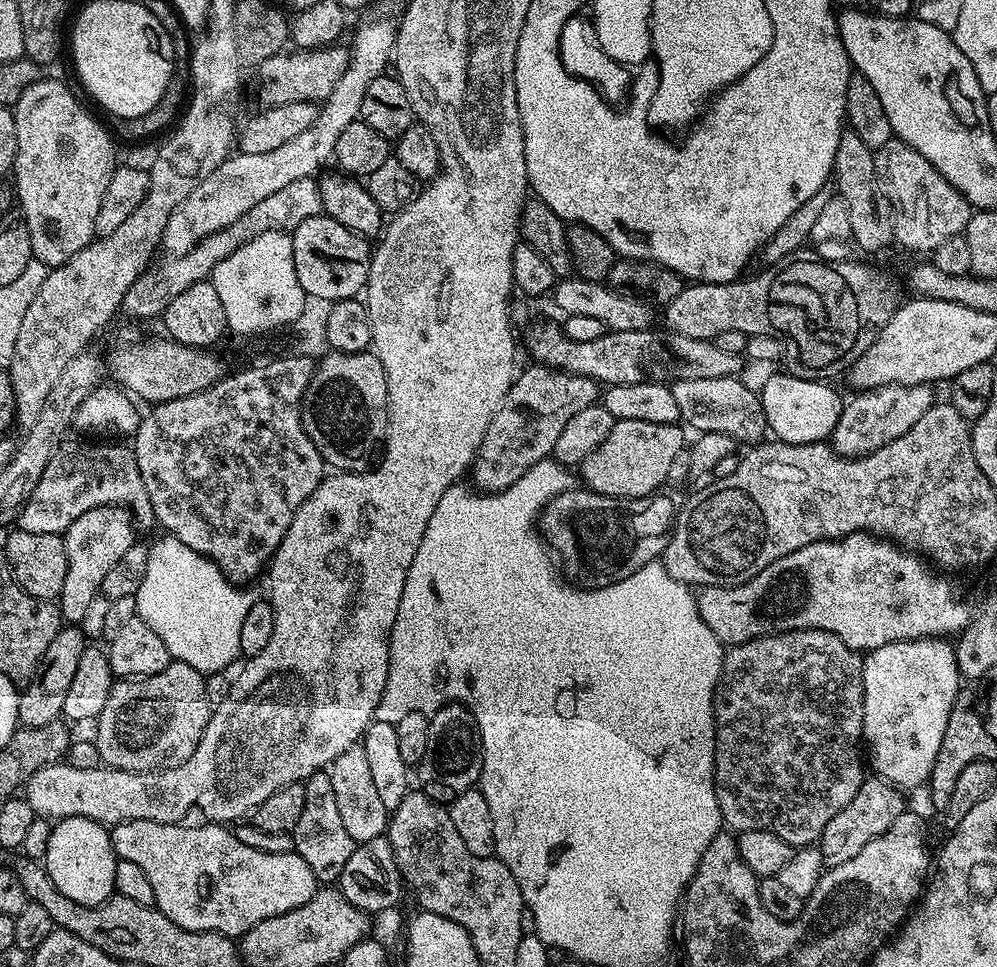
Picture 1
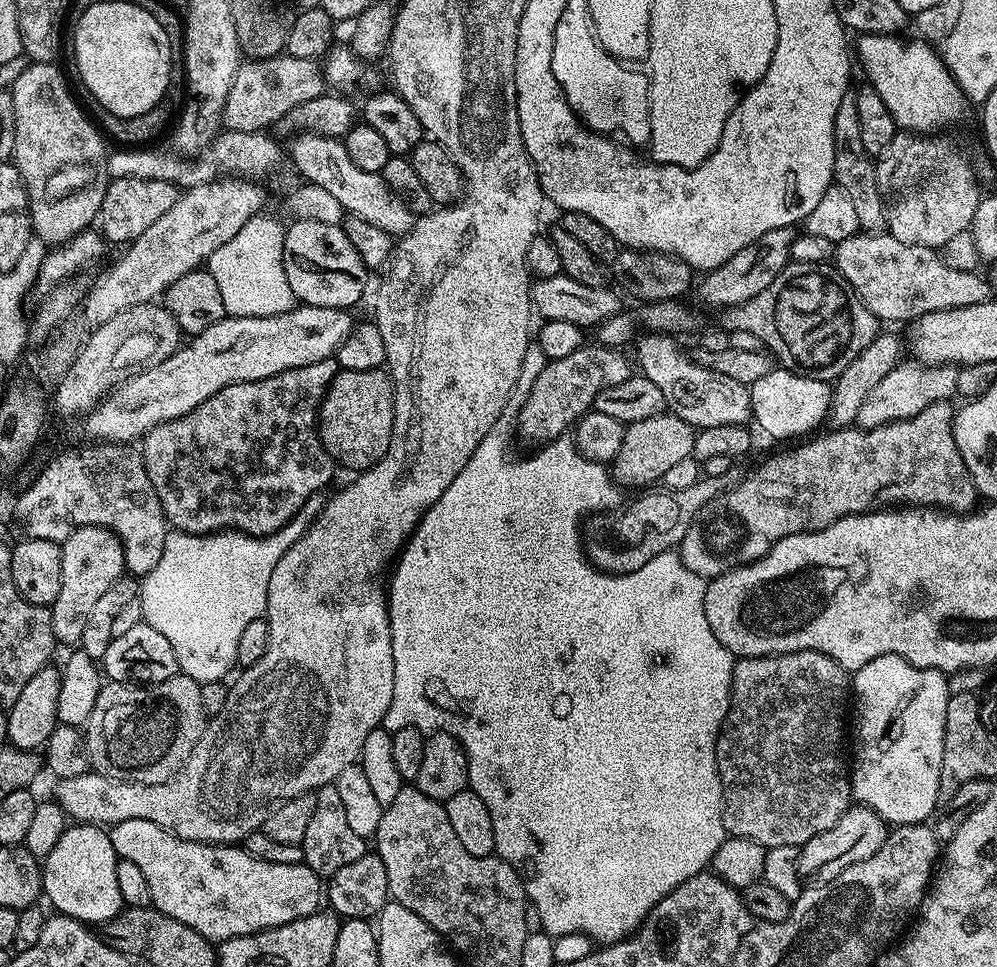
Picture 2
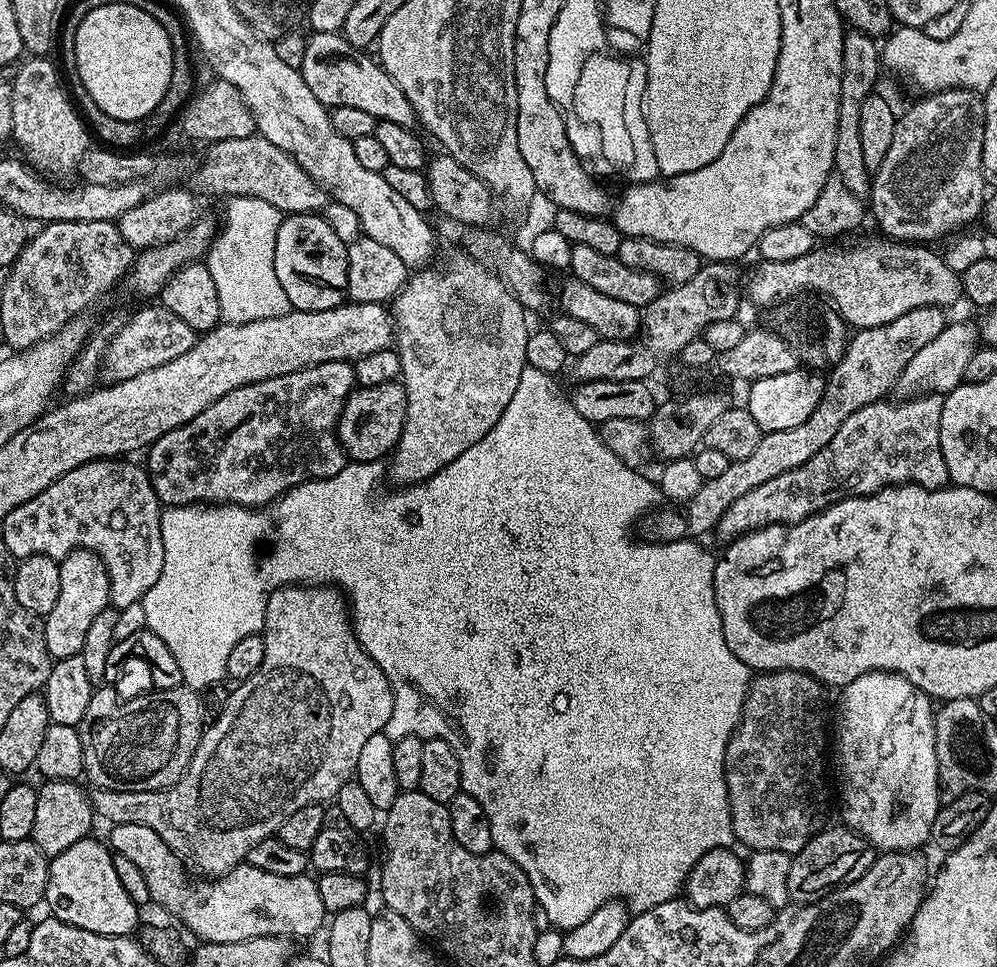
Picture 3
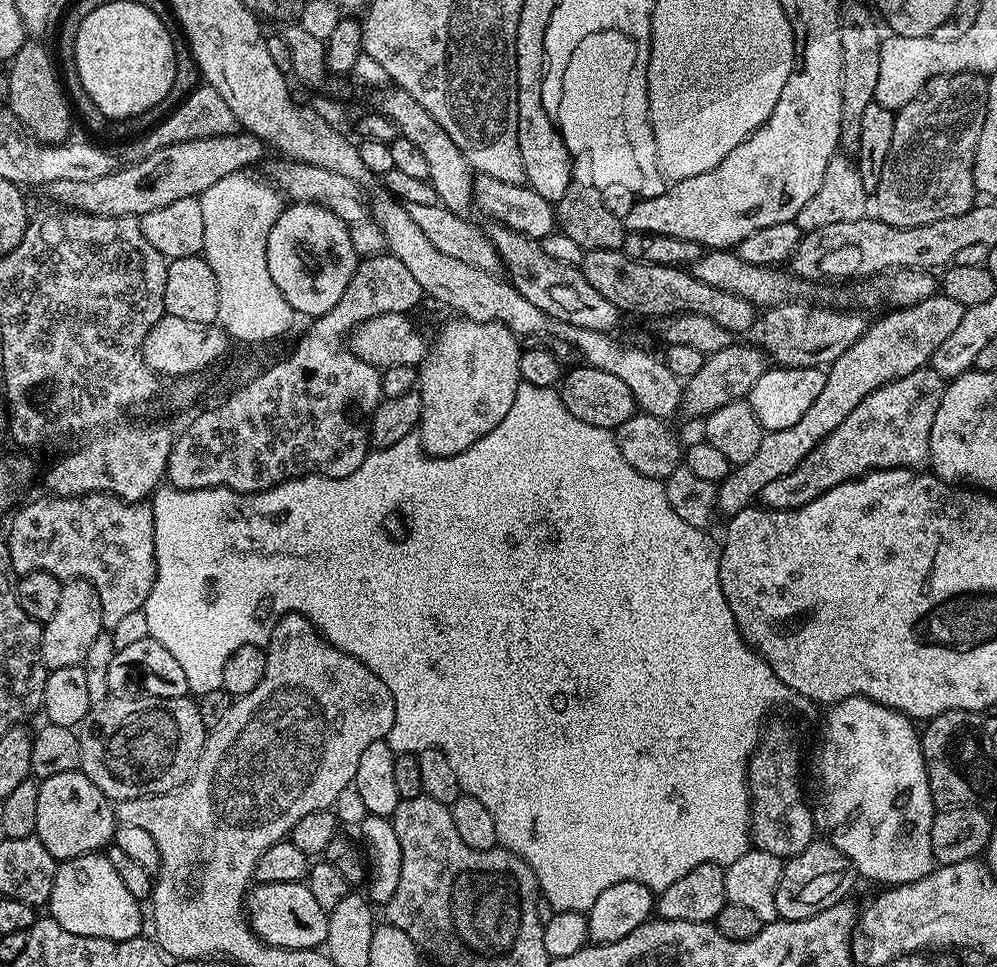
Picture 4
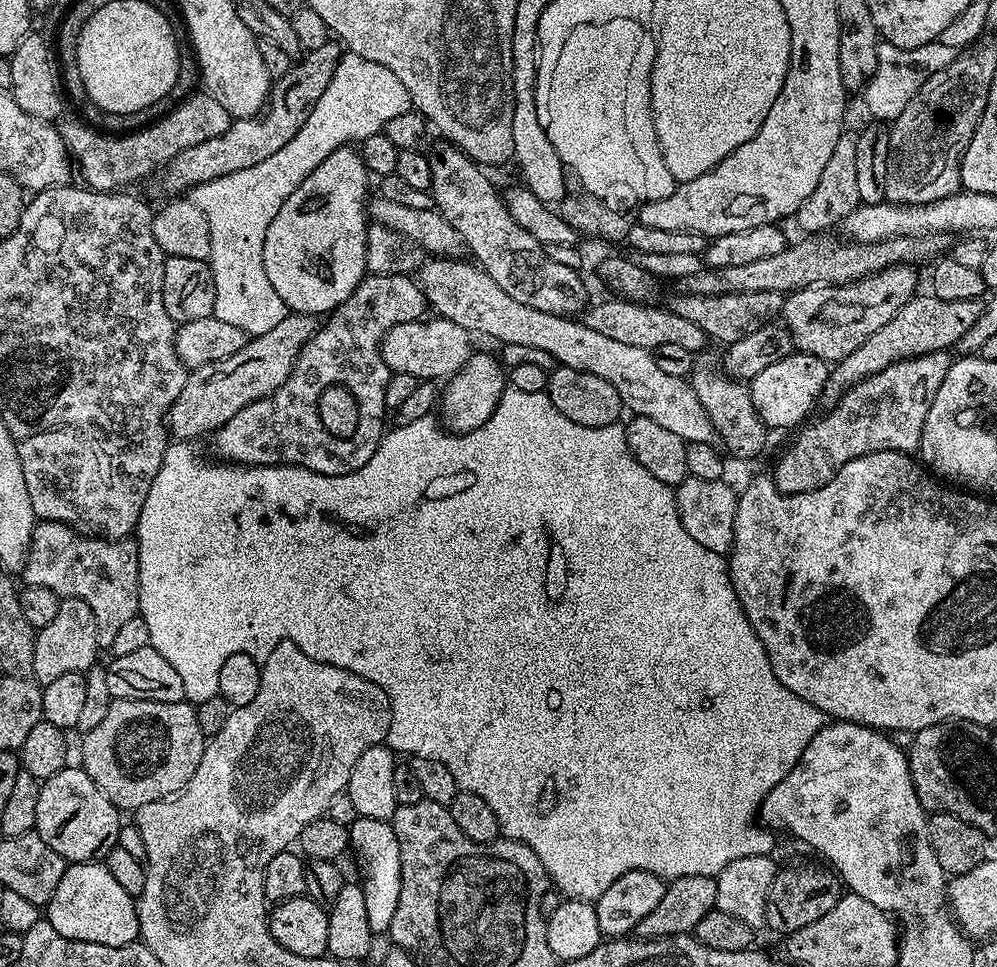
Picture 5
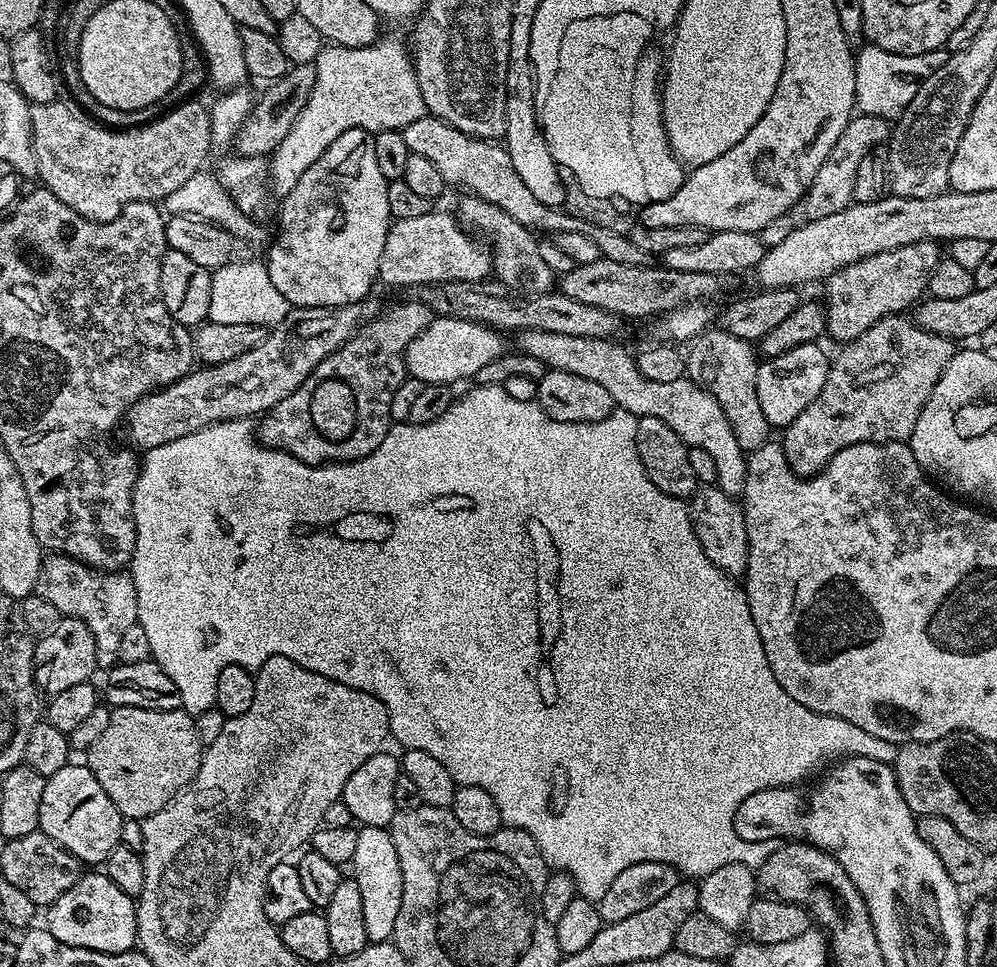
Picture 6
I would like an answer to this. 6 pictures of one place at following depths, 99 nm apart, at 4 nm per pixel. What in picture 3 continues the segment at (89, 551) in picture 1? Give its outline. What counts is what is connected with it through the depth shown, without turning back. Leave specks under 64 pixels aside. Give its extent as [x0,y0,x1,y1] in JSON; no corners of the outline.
[43,548,110,661]

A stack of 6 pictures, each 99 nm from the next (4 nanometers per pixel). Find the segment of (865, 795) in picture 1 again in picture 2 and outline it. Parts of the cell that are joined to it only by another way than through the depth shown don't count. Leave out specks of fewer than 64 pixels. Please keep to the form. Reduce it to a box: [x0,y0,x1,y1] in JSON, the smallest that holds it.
[798,807,889,882]

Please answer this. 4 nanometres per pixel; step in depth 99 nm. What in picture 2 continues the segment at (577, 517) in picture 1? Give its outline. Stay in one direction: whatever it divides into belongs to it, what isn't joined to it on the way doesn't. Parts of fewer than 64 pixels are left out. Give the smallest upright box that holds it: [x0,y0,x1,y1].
[583,490,690,576]

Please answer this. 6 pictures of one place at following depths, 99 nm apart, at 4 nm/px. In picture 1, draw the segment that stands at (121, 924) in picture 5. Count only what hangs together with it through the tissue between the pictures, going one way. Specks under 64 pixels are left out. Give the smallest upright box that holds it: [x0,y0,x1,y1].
[42,816,118,906]

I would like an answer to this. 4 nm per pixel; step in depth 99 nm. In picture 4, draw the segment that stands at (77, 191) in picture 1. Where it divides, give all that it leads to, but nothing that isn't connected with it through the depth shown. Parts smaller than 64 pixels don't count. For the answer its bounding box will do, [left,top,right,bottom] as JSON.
[7,42,74,144]

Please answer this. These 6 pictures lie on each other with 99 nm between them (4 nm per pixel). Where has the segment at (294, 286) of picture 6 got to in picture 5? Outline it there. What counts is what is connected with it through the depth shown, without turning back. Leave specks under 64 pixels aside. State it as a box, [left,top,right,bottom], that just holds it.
[264,146,370,314]

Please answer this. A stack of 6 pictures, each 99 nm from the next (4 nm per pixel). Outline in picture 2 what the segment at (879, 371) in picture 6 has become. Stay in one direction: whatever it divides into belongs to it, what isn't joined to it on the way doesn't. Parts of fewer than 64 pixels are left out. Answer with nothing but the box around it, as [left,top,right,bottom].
[678,401,978,578]

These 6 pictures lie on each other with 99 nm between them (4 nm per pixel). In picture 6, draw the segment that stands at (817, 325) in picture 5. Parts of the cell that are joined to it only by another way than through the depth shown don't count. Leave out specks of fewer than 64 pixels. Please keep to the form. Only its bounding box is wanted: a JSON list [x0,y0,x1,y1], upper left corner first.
[823,240,942,342]

